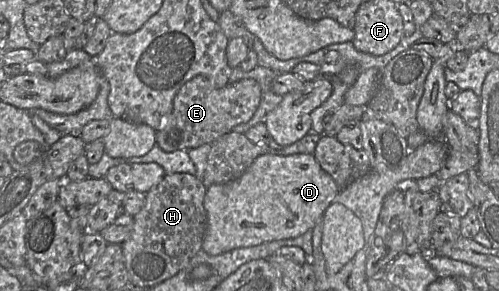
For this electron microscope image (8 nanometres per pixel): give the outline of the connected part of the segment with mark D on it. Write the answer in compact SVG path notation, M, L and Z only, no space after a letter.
M312 154L260 155L240 177L206 189L207 222L201 250L216 256L236 248L295 238L312 231L339 190Z

